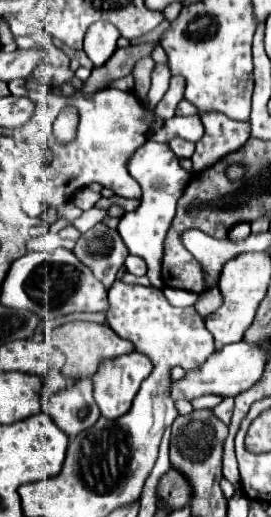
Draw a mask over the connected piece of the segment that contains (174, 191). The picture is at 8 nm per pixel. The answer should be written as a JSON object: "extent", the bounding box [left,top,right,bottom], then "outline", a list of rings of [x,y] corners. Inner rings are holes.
{"extent":[117,139,191,289],"outline":[[[147,139],[137,151],[135,155],[129,159],[127,163],[129,173],[135,181],[139,181],[139,185],[143,187],[143,197],[137,211],[129,211],[127,215],[121,217],[117,231],[121,235],[121,239],[125,241],[125,247],[129,249],[129,255],[137,255],[141,259],[145,259],[147,267],[149,267],[149,281],[153,287],[161,289],[161,259],[163,259],[163,241],[165,235],[171,227],[171,221],[175,217],[175,203],[179,200],[187,181],[191,179],[191,173],[185,171],[179,165],[177,155],[171,153],[171,147],[165,143],[157,143]]]}

